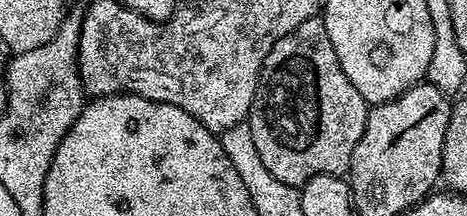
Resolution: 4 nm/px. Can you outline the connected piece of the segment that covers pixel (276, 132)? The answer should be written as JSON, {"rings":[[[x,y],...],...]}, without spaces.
{"rings":[[[318,16],[310,17],[301,23],[301,27],[289,31],[289,35],[281,38],[273,51],[269,51],[259,77],[255,102],[251,105],[249,124],[257,155],[261,155],[261,163],[269,167],[269,175],[281,179],[286,185],[302,187],[317,175],[343,175],[350,170],[353,151],[365,131],[368,112],[369,103],[361,91],[353,87],[349,75],[345,75],[337,51],[333,51],[333,39],[329,39],[322,16]]]}

